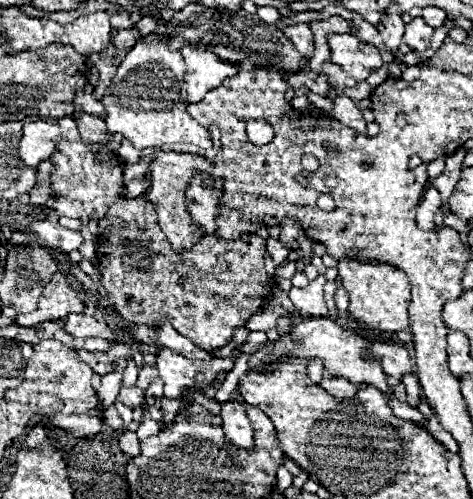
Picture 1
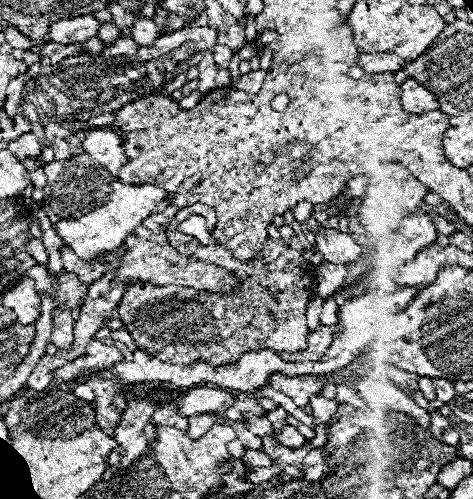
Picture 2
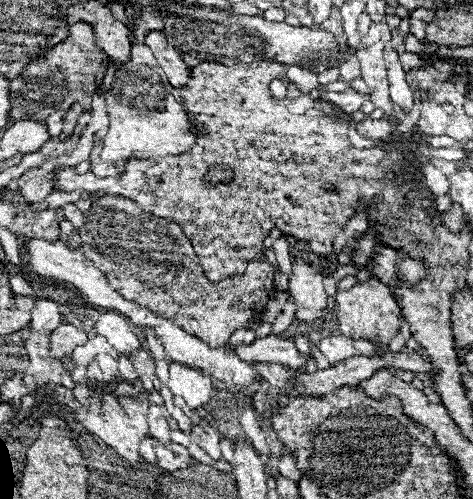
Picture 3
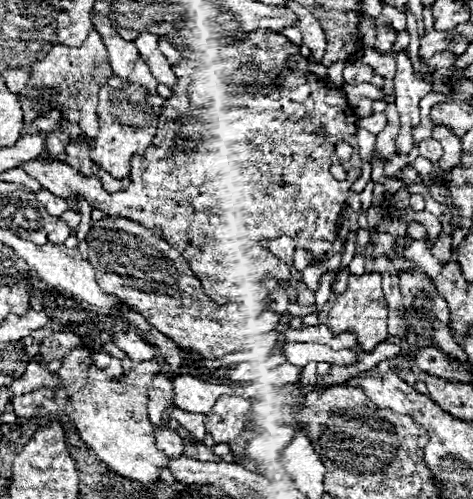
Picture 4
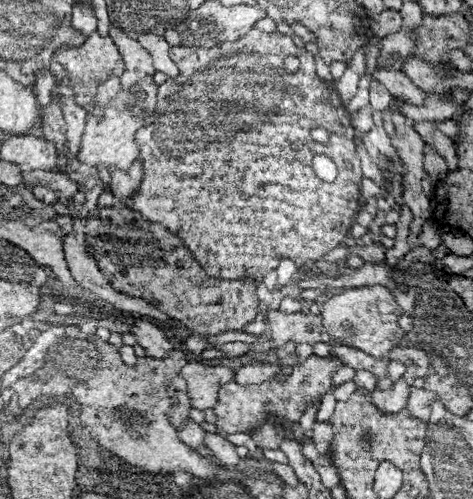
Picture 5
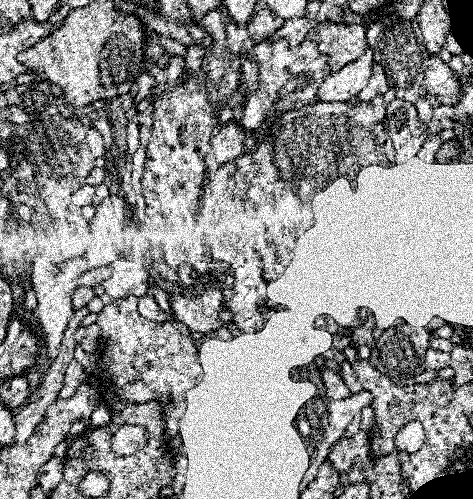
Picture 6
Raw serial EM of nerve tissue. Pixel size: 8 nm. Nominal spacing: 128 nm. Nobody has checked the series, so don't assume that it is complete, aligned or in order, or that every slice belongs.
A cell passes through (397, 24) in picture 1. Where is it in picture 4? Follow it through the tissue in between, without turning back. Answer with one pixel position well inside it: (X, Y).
(410, 89)

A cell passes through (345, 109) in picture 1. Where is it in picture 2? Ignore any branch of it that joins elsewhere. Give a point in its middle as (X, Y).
(253, 82)

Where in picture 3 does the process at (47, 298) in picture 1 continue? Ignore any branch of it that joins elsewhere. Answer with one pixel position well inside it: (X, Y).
(11, 321)

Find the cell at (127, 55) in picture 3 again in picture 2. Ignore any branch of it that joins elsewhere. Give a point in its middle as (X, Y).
(2, 175)

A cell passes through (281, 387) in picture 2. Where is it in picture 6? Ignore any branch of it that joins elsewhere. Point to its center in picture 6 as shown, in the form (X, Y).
(130, 276)

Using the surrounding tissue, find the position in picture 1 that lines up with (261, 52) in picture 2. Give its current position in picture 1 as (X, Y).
(387, 110)

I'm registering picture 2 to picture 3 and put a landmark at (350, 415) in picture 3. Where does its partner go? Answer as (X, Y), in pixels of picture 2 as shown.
(441, 312)

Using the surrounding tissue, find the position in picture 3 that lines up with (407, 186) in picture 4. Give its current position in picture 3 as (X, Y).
(422, 197)

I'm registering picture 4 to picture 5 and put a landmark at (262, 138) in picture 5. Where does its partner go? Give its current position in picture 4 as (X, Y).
(257, 136)

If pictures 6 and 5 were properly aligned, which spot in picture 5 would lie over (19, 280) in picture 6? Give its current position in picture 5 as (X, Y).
(164, 493)

